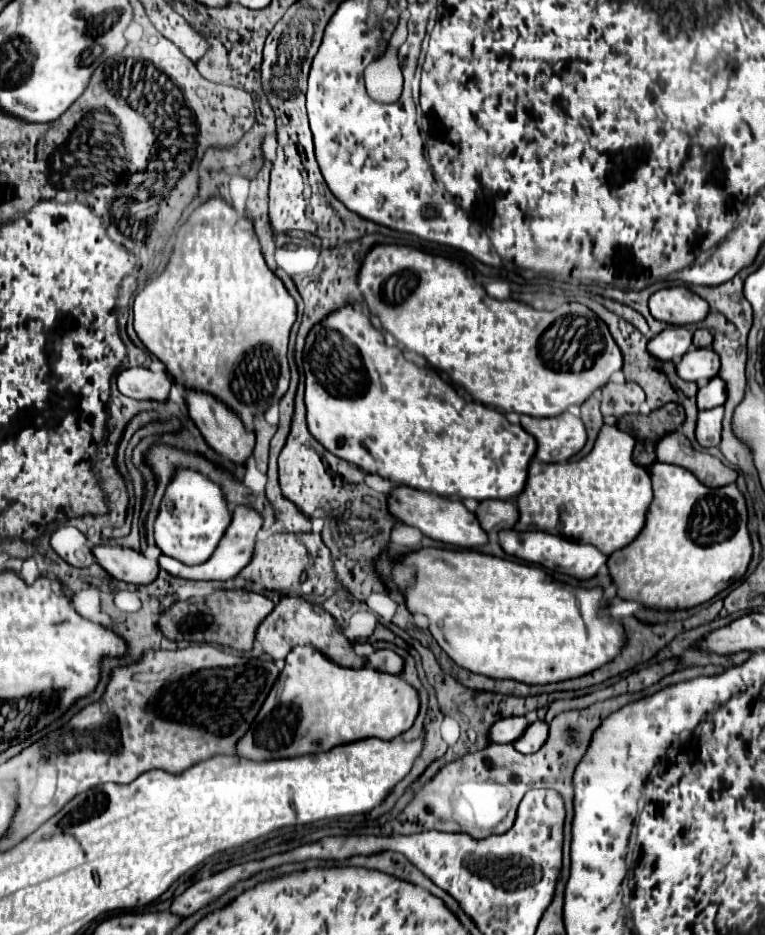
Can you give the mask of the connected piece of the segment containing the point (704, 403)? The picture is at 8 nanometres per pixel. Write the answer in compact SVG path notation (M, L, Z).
M712 377L704 387L698 389L696 403L698 403L698 409L702 411L724 405L724 401L726 401L726 385L722 383L720 377Z

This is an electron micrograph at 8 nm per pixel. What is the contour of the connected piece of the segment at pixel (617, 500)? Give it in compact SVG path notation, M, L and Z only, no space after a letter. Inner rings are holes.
M604 425L598 433L594 449L582 457L580 461L563 463L542 463L530 461L528 481L524 491L518 495L518 531L546 531L558 537L566 537L570 541L590 543L596 549L602 549L606 555L626 547L644 527L646 509L652 501L652 483L644 467L632 463L634 439L610 425ZM638 491L646 491L646 503L642 503L642 495Z

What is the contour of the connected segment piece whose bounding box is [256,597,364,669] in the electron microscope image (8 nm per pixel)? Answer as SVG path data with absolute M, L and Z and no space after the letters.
M282 597L280 603L274 607L274 611L258 625L256 641L262 645L264 653L272 661L282 661L288 655L288 651L296 645L308 645L308 647L318 649L322 655L326 655L330 661L334 661L340 667L348 667L348 669L364 667L364 657L358 657L354 653L352 643L338 631L334 619L330 619L330 615L326 615L326 611L310 605L304 599Z

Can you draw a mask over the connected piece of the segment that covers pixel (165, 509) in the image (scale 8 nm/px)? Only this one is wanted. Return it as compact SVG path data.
M178 469L174 481L168 485L154 523L154 537L160 551L186 565L200 565L210 559L222 533L230 525L230 507L220 487L198 471Z

